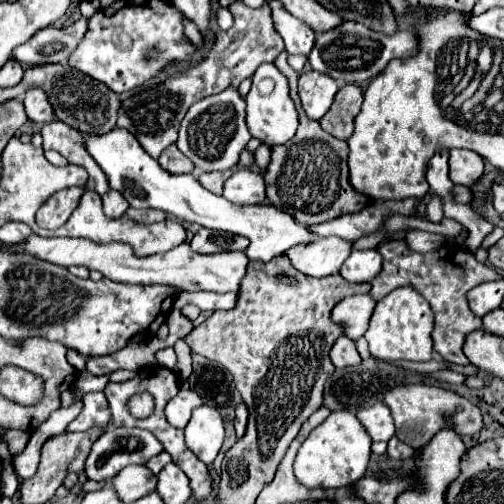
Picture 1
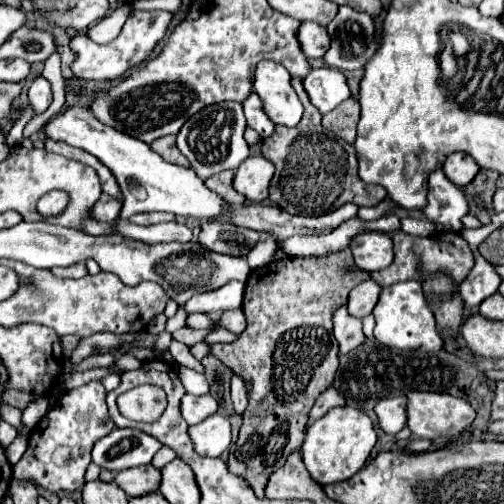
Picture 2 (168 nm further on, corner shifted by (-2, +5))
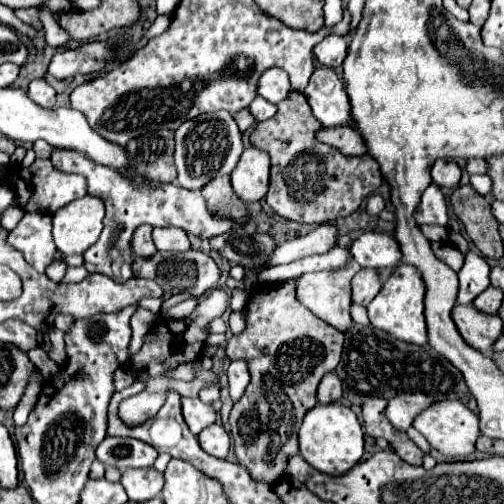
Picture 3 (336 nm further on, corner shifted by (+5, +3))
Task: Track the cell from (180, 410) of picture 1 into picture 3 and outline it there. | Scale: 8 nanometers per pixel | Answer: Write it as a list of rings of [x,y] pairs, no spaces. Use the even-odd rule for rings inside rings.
[[[182,398],[182,414],[194,436],[216,422],[216,412],[212,406],[200,402],[200,398]]]

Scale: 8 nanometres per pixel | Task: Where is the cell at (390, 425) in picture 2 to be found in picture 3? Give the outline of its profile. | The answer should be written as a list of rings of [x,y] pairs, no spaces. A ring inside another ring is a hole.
[[[406,392],[406,394],[400,394],[400,396],[394,396],[390,398],[388,402],[388,408],[386,408],[386,416],[390,420],[390,424],[394,428],[400,428],[400,430],[408,430],[414,422],[414,418],[426,410],[428,406],[432,406],[436,400],[428,394],[412,394],[412,392]]]

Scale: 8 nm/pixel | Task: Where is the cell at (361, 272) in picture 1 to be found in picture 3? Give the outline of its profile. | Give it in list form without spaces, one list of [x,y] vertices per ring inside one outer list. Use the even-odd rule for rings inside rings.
[[[364,232],[350,246],[352,256],[362,268],[394,268],[400,264],[402,252],[396,238],[388,232]]]

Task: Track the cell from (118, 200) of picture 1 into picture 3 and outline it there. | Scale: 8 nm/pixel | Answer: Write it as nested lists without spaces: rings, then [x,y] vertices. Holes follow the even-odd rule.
[[[78,198],[52,214],[56,248],[68,254],[84,254],[102,232],[104,202],[100,198]]]

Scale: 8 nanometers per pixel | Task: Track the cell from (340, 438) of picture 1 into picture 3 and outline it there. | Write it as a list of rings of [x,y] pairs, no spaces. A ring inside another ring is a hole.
[[[318,404],[310,408],[298,430],[298,440],[300,440],[300,454],[304,456],[304,460],[316,470],[330,476],[340,476],[348,472],[358,464],[358,460],[364,454],[362,424],[350,408],[340,404],[324,404],[324,406]]]

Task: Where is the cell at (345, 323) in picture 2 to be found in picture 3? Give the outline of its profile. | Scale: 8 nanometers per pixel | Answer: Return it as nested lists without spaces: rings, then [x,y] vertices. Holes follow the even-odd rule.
[[[350,258],[346,266],[330,272],[312,272],[312,274],[302,274],[296,278],[296,298],[300,304],[304,304],[310,312],[314,312],[320,320],[332,324],[334,328],[340,328],[342,332],[348,330],[348,324],[352,324],[350,318],[350,304],[352,304],[352,290],[350,290],[350,280],[352,276],[360,270],[360,264]]]

